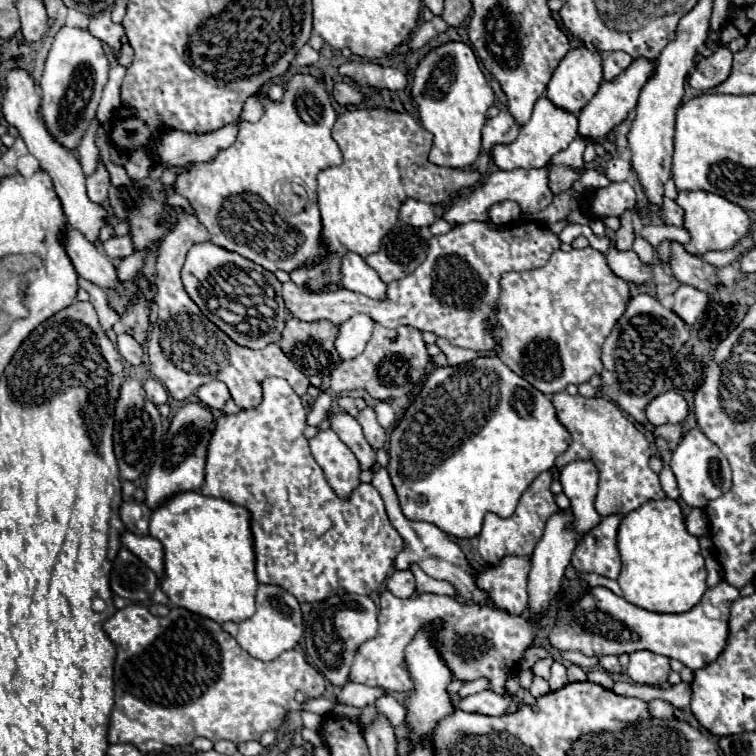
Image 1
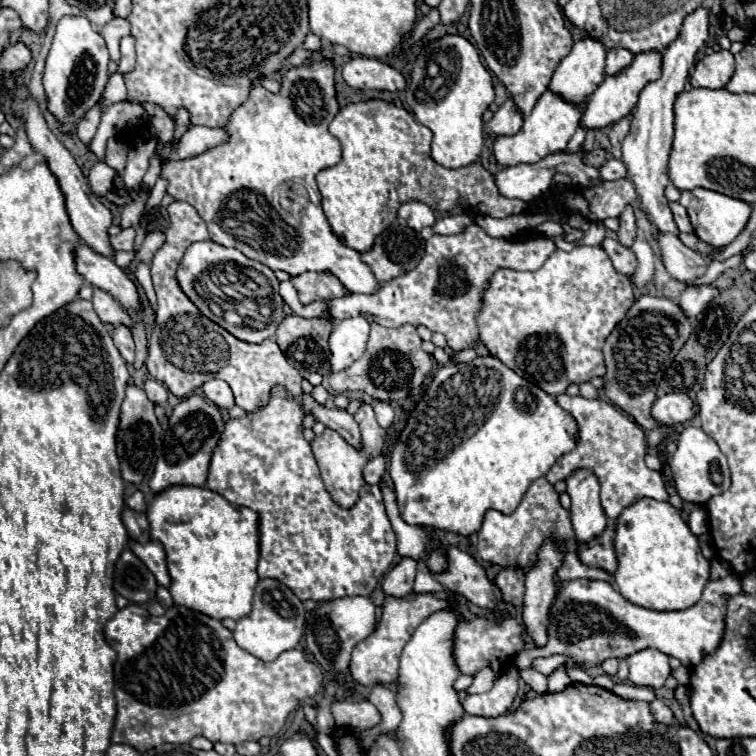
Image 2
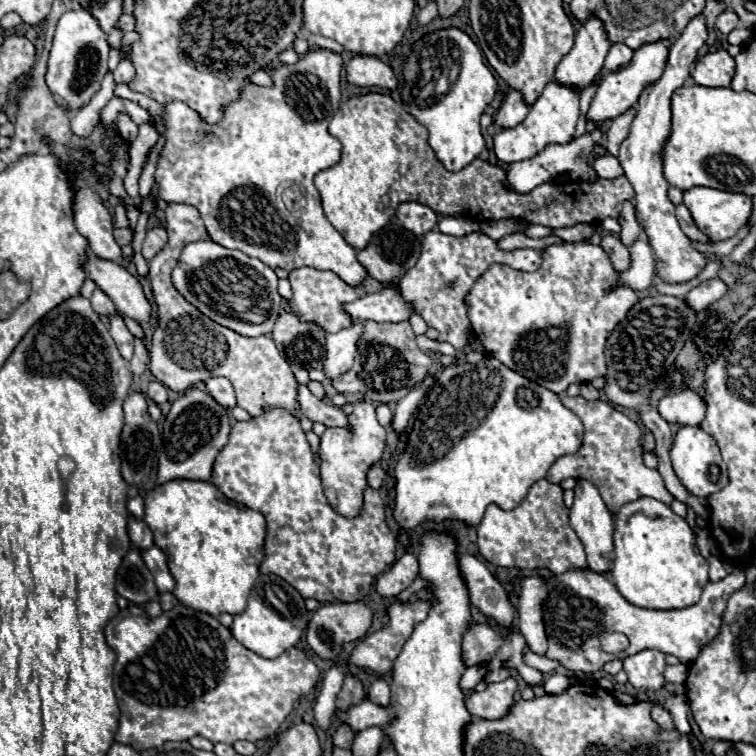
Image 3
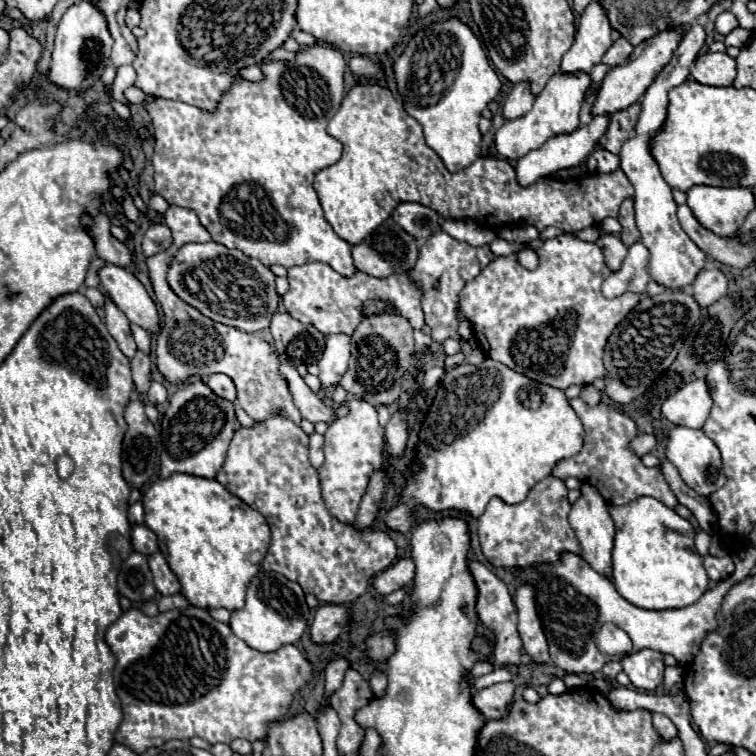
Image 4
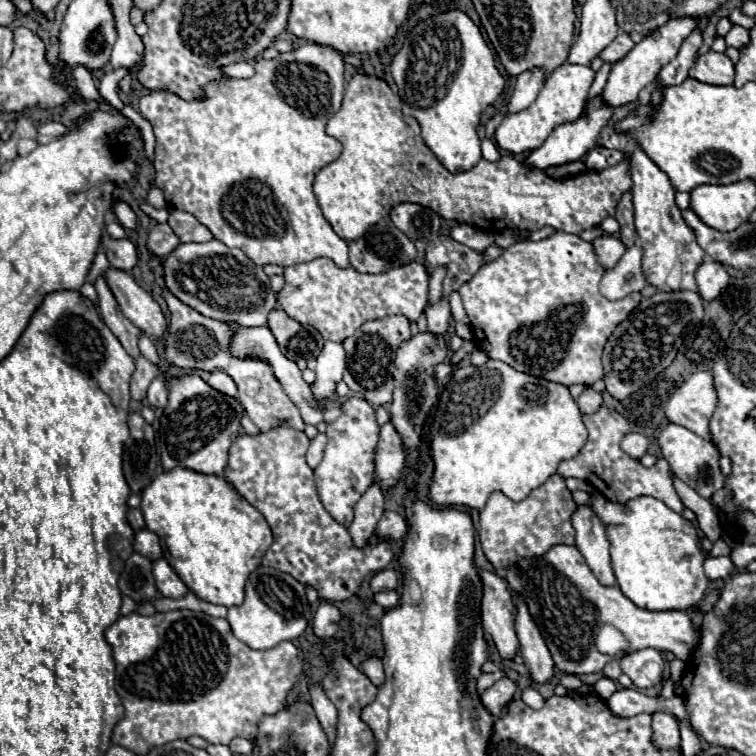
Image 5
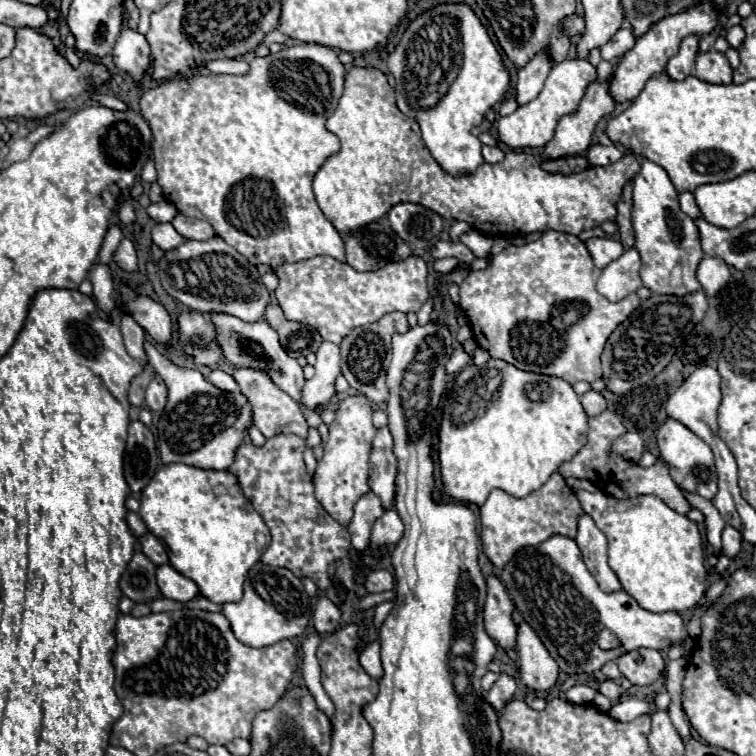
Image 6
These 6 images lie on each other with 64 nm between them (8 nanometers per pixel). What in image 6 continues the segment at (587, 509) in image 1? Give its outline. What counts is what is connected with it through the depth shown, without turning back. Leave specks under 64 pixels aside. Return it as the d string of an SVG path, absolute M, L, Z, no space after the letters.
M582 514L578 518L578 534L576 544L584 556L584 564L590 570L590 574L596 578L600 588L604 592L620 590L620 582L612 568L608 566L608 542L604 532L594 524L594 520L588 514Z

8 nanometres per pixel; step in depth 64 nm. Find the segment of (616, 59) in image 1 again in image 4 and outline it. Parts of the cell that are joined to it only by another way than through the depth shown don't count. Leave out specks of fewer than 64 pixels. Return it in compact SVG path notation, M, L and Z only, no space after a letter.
M618 38L612 46L610 46L610 50L604 54L604 64L608 64L608 66L620 66L620 64L624 64L626 60L628 60L628 56L632 54L632 44L628 44L628 40L624 40L624 38Z

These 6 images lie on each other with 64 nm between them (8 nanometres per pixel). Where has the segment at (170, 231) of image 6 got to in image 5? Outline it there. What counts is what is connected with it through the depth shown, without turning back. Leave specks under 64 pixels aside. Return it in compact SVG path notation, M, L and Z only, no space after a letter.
M156 224L146 240L146 248L154 256L168 256L178 246L178 238L168 224Z

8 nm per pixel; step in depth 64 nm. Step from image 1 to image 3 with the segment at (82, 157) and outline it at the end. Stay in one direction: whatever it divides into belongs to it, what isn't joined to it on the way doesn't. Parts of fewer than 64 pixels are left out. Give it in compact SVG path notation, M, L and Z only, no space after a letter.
M106 72L104 80L102 80L102 88L98 90L98 94L80 112L76 112L70 118L72 132L76 136L82 136L82 138L90 136L100 122L100 110L112 100L112 96L114 96L114 78L110 72Z

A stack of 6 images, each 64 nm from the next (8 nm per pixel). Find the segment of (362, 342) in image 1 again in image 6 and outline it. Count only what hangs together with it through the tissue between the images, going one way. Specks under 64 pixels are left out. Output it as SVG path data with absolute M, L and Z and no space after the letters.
M322 342L322 346L316 352L316 374L312 380L306 380L306 386L302 390L302 402L308 408L318 408L336 394L334 382L342 374L342 356L340 348L332 342Z

